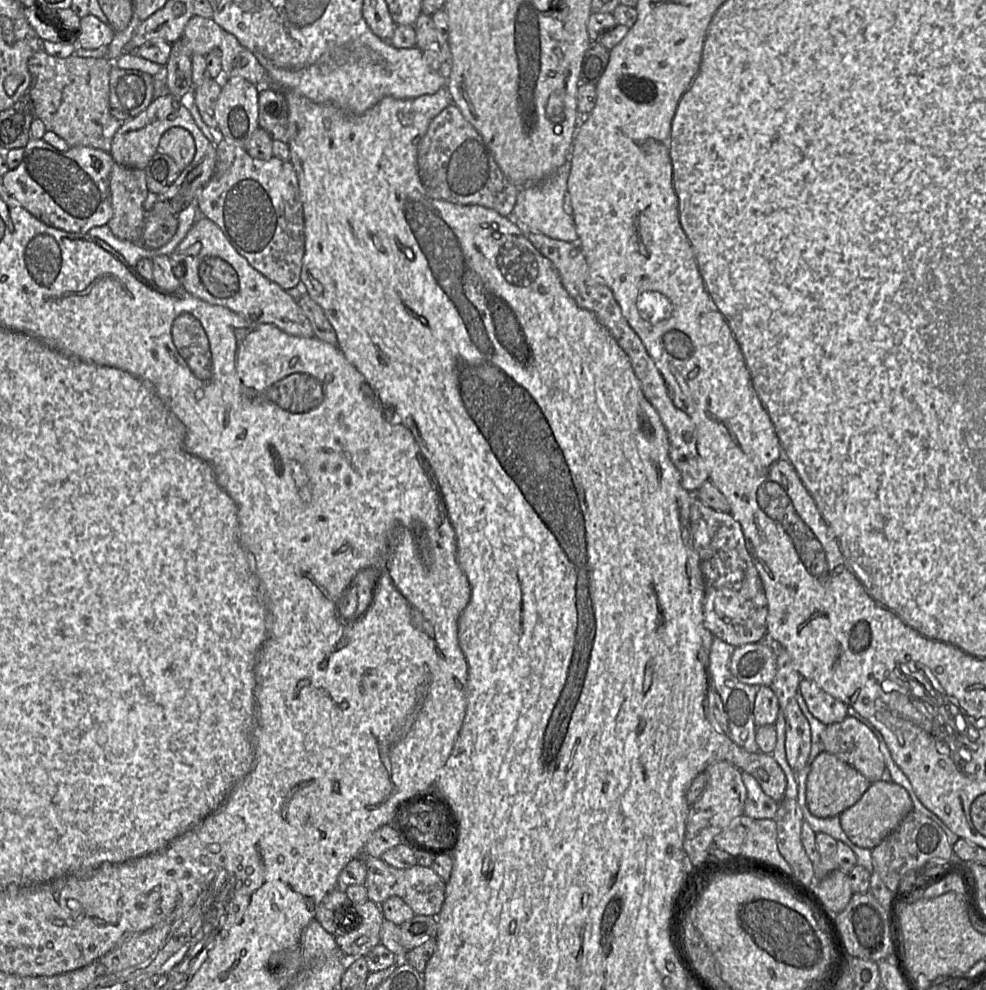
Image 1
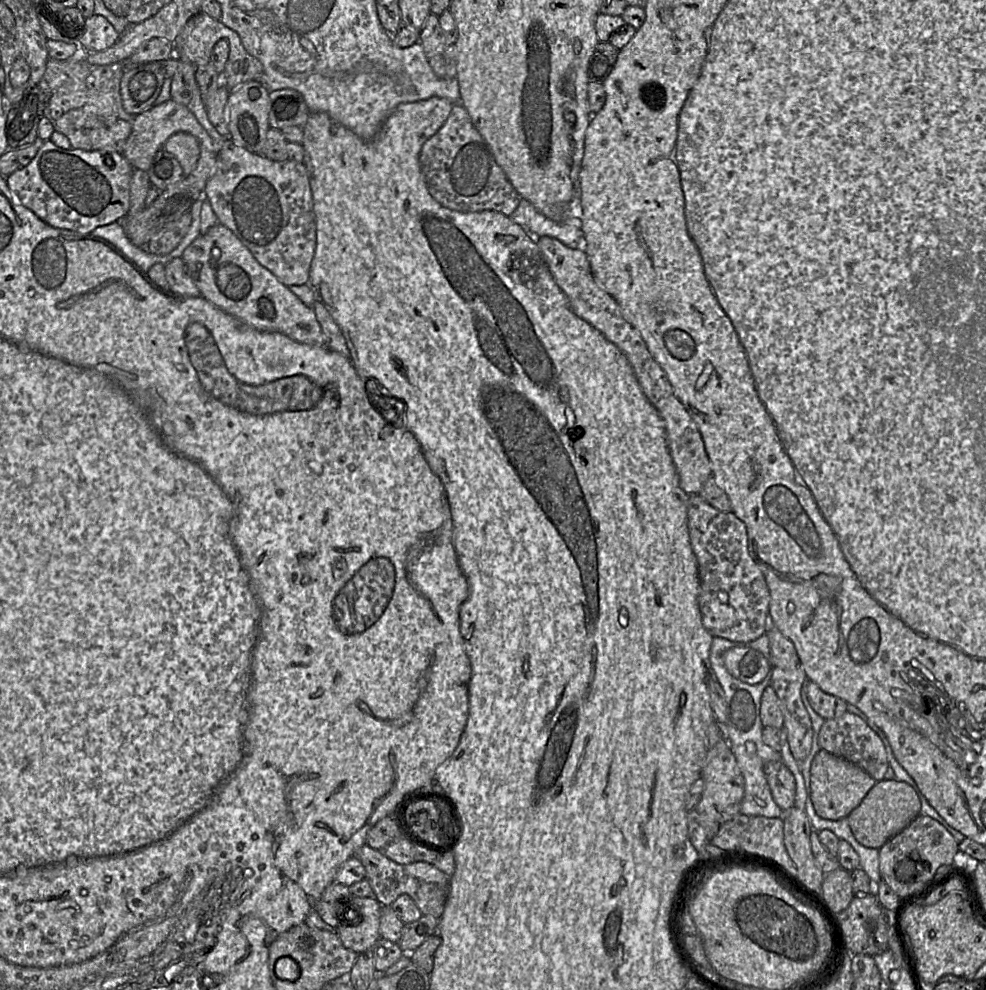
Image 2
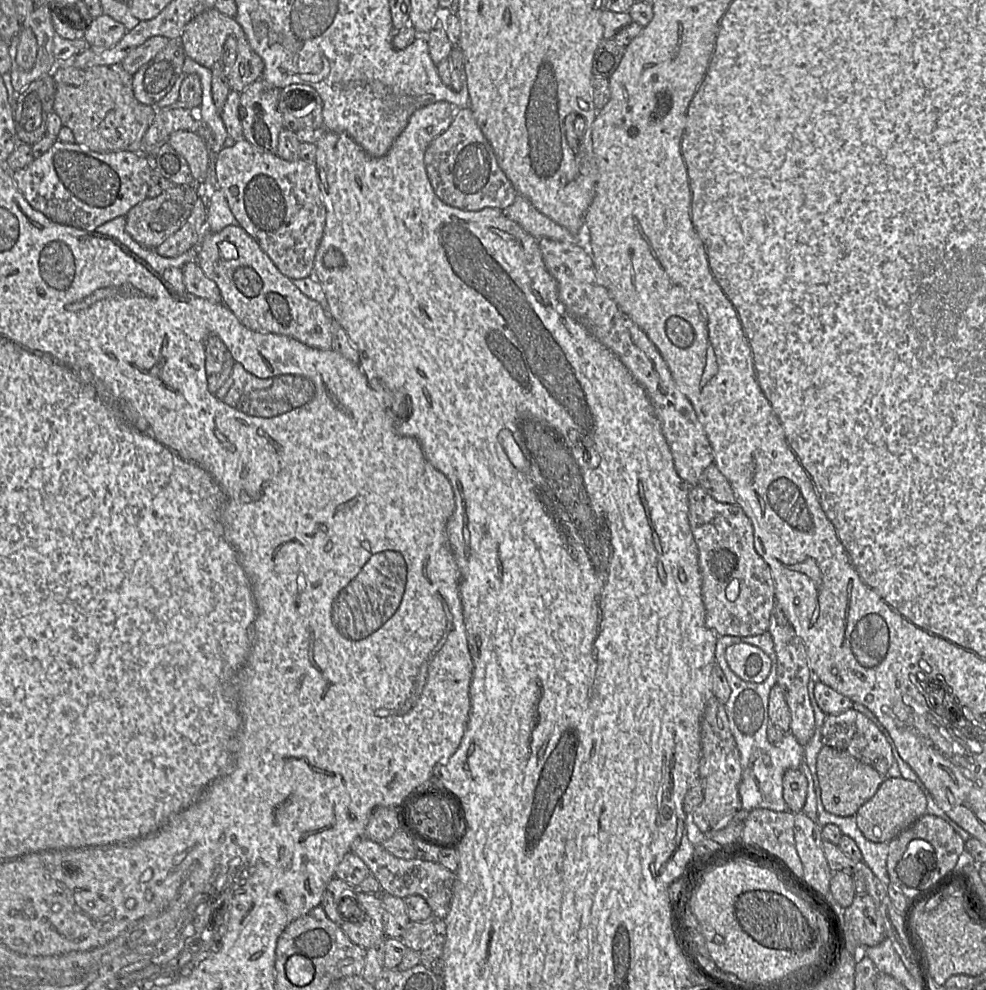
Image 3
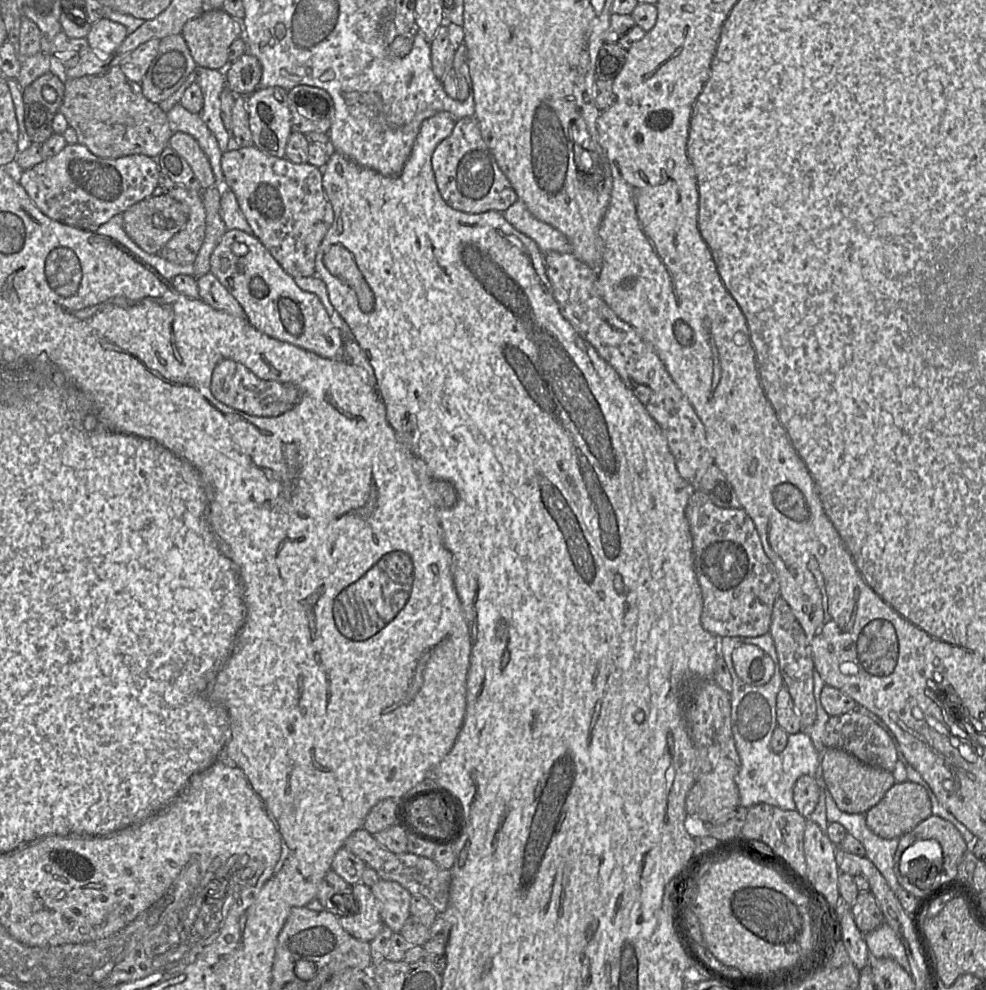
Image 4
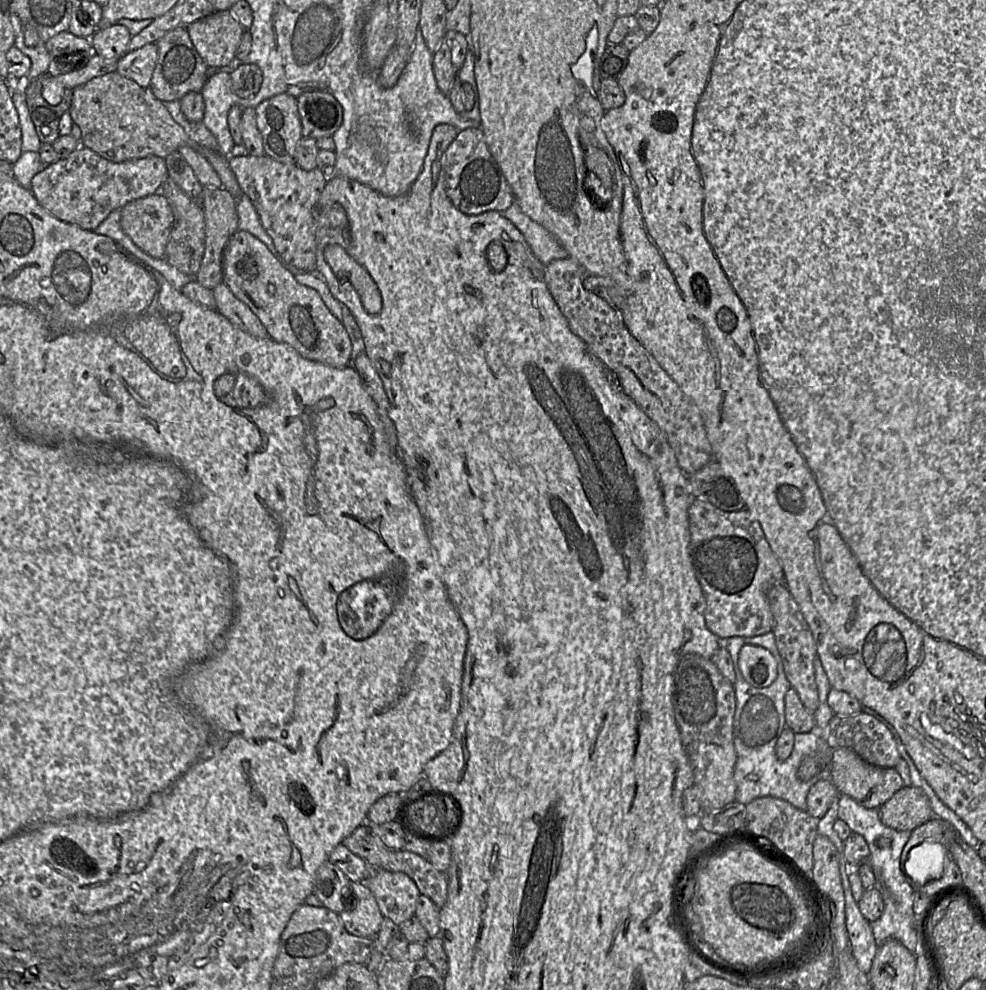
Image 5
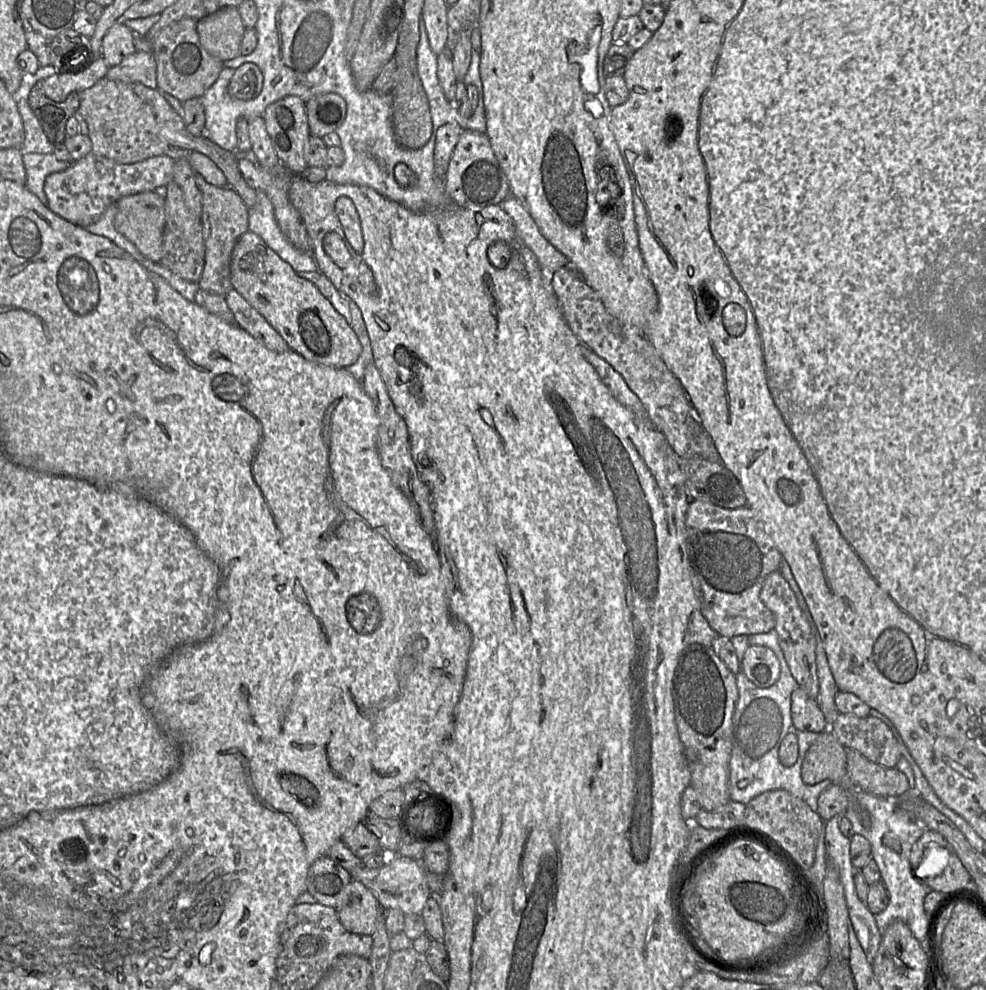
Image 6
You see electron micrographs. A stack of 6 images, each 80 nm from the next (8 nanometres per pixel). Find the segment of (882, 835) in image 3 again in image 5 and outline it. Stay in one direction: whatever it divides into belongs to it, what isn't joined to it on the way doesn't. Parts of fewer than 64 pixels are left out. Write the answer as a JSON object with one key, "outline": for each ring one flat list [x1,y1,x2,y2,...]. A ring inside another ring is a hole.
{"outline":[[913,785,903,786,878,810,881,822,896,831,913,831,933,817,928,796]]}

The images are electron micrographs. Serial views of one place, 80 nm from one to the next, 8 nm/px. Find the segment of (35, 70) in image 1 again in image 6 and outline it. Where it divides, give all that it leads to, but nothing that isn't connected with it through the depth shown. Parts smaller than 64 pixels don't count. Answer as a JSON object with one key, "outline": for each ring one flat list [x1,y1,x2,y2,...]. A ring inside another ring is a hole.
{"outline":[[104,77,90,88,79,92,79,108,76,115,86,124,87,136,92,145,91,152,97,155,119,164,132,164,154,156,186,158,190,152,197,151,210,158,220,168,227,179,227,186,241,197,248,208,256,203,256,191,243,179,235,153,219,147,206,136,192,135,186,129,182,115,169,106,157,88,152,89,141,83,115,81]]}

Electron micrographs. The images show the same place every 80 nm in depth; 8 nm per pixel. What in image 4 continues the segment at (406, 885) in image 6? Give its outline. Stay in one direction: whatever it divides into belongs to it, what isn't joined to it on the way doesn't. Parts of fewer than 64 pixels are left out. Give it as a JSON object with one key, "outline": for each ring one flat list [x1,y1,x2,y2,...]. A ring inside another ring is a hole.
{"outline":[[383,879,370,888,379,904,383,923,394,933,399,933,406,920,411,917,411,893,399,883]]}

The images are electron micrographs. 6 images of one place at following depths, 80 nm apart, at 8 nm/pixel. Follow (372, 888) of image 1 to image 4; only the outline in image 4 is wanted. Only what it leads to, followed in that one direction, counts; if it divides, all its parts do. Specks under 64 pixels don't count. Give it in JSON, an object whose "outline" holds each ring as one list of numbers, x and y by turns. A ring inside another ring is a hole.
{"outline":[[364,827,354,831,343,847,363,860,367,867,373,868,380,879,399,883,411,895,424,896,439,914,446,910,450,896,451,872,440,867,432,858,410,852,393,853,382,846]]}

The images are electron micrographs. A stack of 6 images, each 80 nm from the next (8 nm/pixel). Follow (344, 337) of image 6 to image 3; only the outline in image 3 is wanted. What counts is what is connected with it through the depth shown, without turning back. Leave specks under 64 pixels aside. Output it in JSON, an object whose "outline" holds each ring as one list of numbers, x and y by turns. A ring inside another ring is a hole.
{"outline":[[238,225,206,233,197,248,196,263,218,286,222,303,248,329,285,335,309,347,333,349,331,317,315,300,304,295,274,265,258,243]]}

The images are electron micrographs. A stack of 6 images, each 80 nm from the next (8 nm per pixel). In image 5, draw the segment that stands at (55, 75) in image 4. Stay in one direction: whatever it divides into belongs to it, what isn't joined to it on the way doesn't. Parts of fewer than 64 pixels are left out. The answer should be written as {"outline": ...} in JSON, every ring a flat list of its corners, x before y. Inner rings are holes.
{"outline":[[50,74,28,81,23,85,23,93,30,118,37,136,42,144,52,144,59,136,58,124,61,116,67,113,71,102,73,89,66,88,58,105,48,104,42,97,42,87]]}

